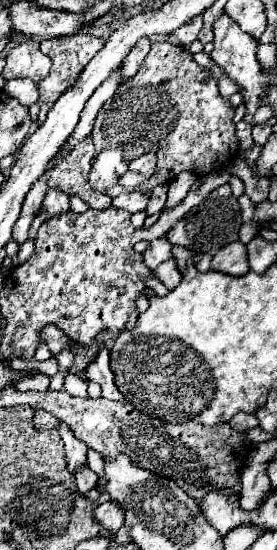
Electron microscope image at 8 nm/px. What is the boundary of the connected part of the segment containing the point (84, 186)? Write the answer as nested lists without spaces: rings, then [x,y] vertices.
[[[86,137],[76,149],[72,149],[68,157],[56,161],[54,169],[48,173],[48,187],[58,187],[68,195],[78,195],[92,209],[108,209],[112,205],[112,199],[92,189],[88,183],[88,173],[92,169],[94,155],[94,143],[90,137]]]

